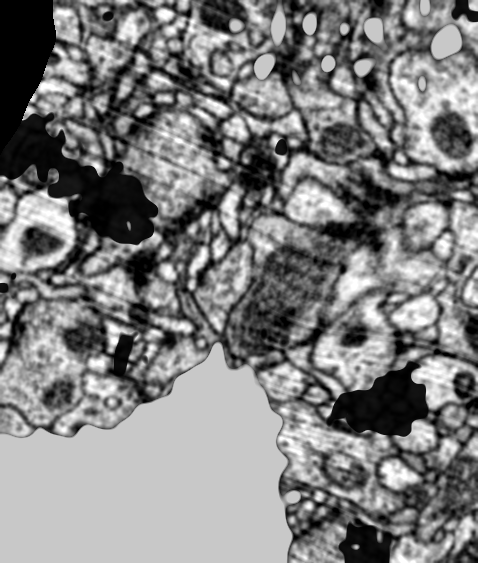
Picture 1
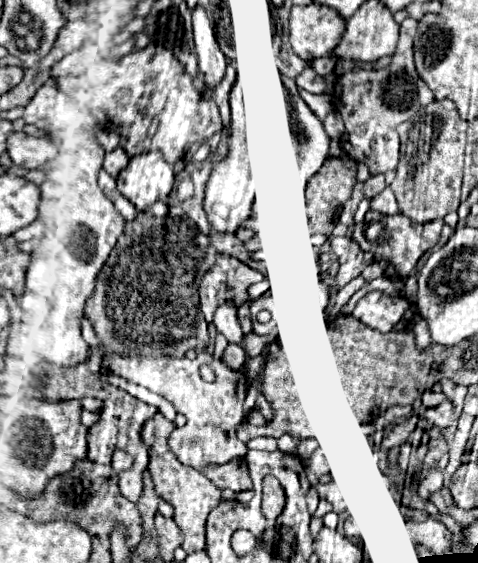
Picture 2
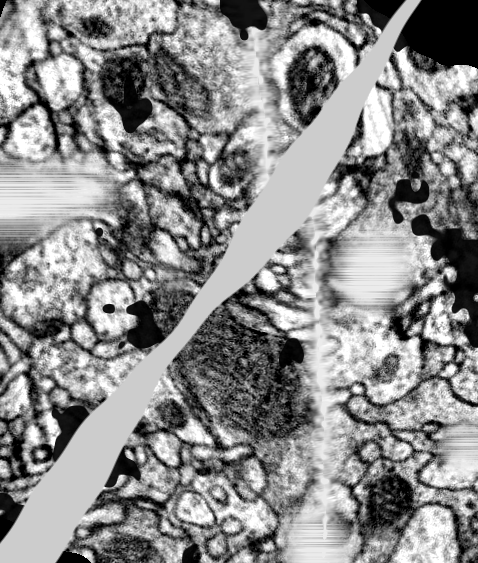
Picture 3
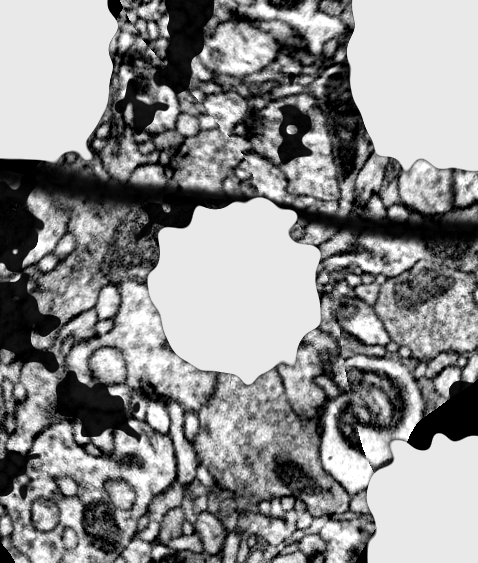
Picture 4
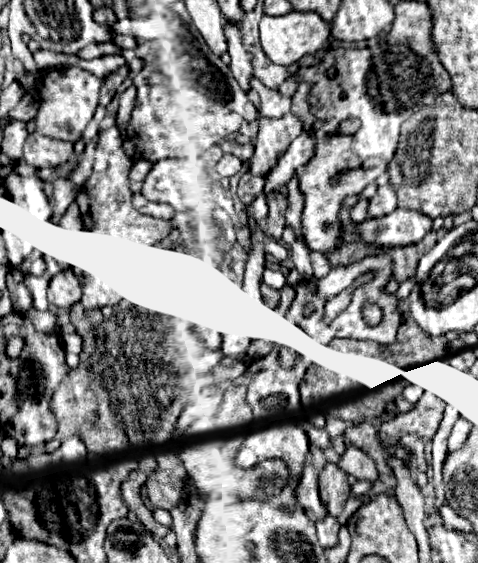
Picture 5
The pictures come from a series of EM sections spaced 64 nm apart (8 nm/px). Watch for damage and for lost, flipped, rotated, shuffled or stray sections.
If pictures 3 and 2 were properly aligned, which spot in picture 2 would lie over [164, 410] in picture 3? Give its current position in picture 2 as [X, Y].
[83, 236]

